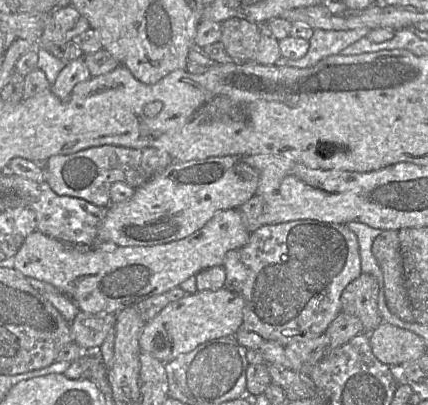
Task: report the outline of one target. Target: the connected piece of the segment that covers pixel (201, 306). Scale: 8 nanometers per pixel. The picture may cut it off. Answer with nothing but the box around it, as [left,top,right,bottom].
[139,287,244,364]

